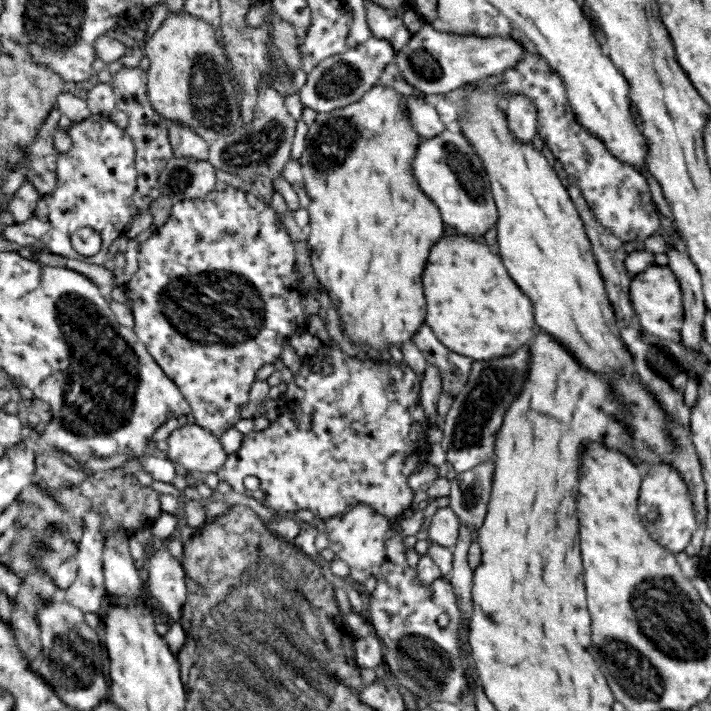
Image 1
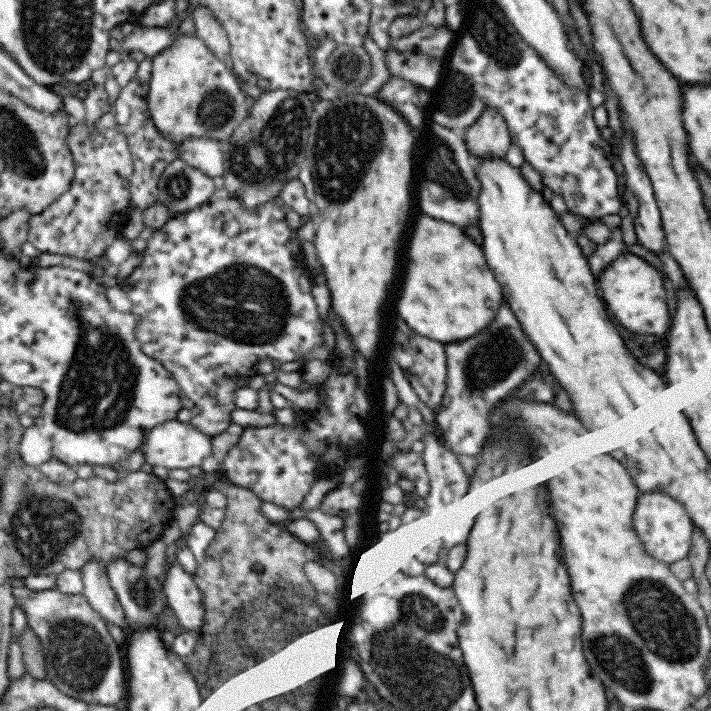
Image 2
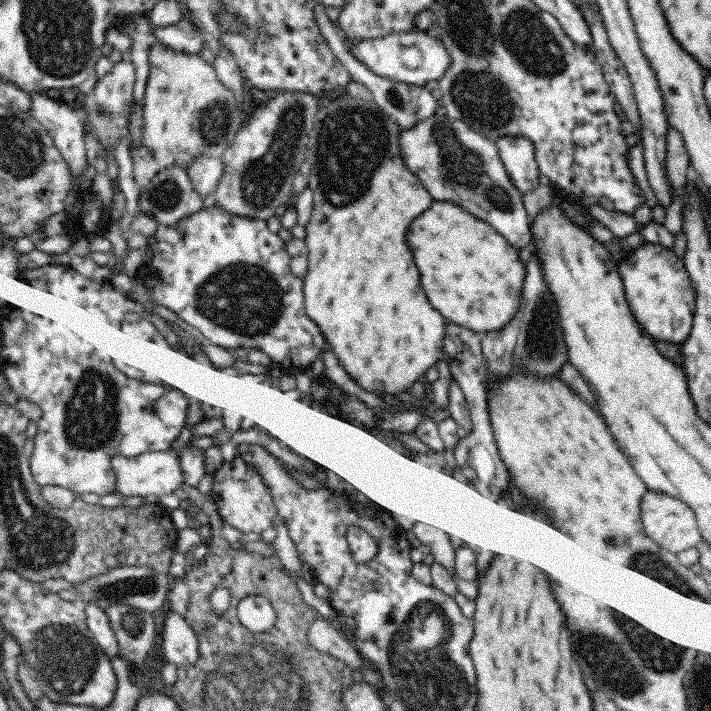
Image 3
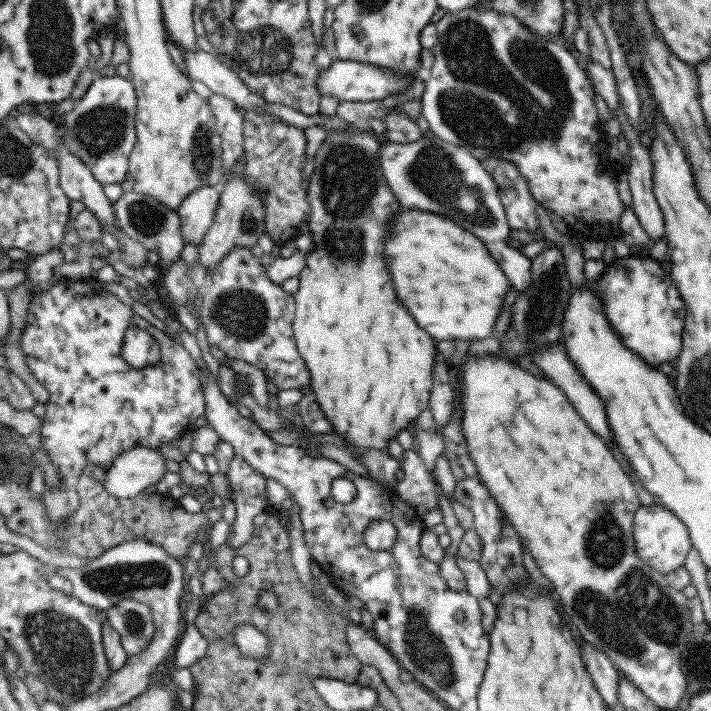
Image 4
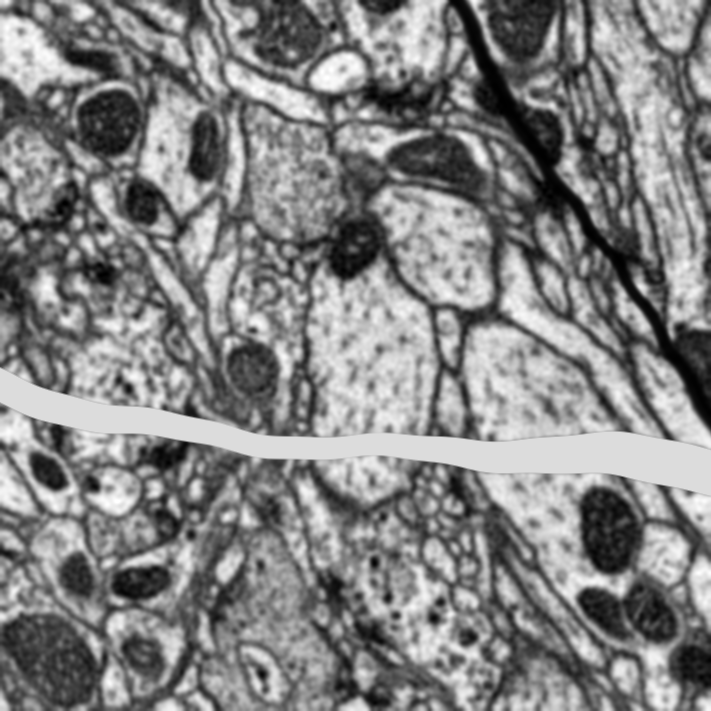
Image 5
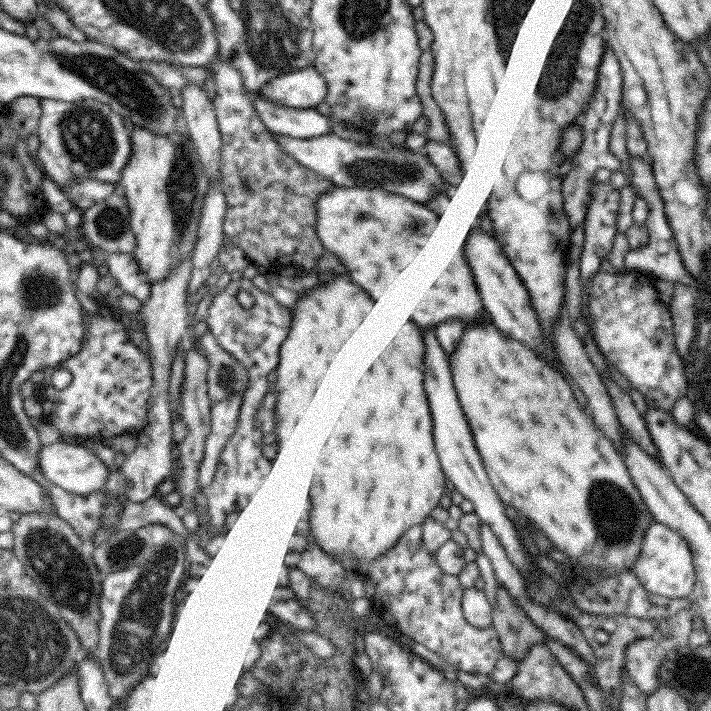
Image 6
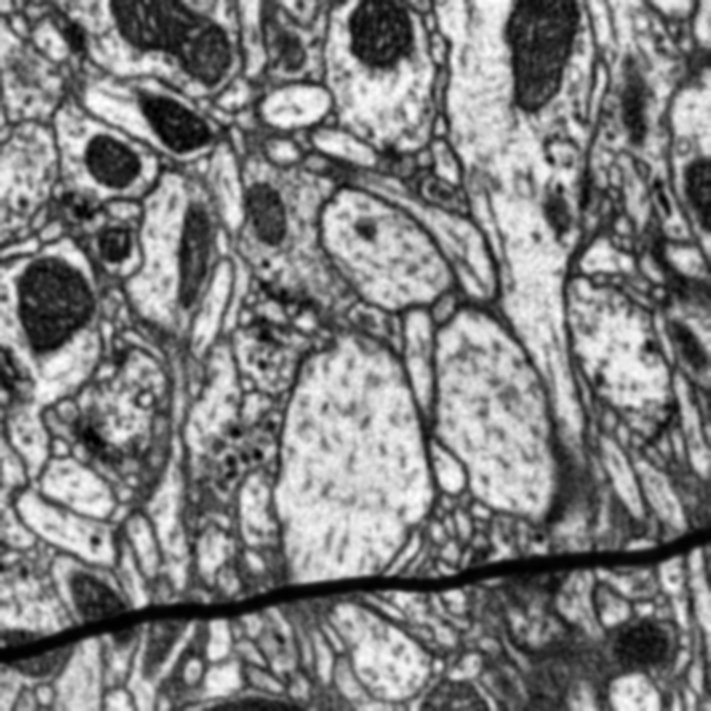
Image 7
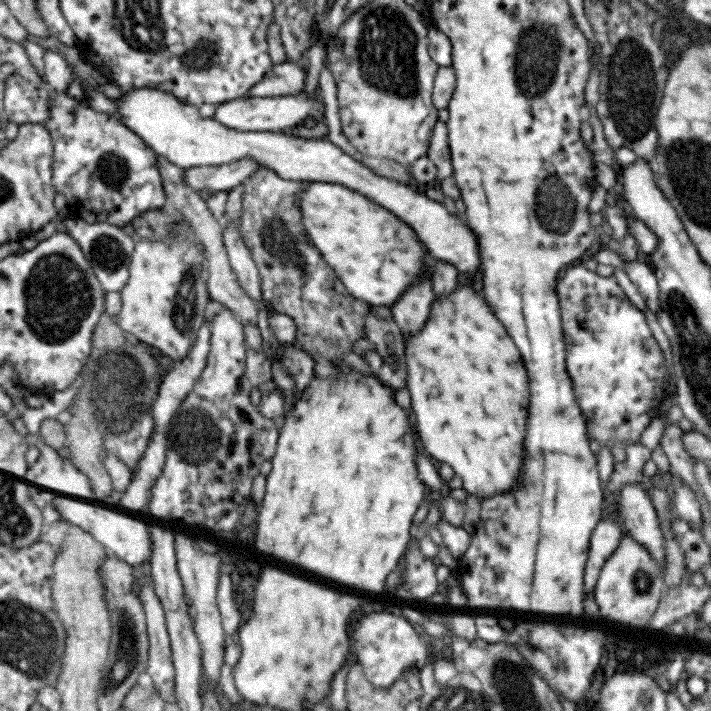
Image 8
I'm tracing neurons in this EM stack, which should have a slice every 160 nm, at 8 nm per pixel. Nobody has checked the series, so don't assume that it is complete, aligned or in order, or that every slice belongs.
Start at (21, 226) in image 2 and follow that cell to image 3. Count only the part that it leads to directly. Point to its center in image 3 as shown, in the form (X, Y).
(23, 533)

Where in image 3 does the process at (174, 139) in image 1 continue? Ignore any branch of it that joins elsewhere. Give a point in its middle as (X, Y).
(207, 173)

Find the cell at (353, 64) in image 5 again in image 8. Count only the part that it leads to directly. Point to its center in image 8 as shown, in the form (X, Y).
(277, 114)

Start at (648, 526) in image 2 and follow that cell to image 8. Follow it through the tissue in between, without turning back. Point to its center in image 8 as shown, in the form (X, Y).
(629, 586)

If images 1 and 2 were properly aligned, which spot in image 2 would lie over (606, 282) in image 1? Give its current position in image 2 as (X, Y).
(582, 269)

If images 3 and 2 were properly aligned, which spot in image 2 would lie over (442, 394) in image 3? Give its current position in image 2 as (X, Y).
(400, 403)

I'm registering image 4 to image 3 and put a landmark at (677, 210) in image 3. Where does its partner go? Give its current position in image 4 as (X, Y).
(670, 225)

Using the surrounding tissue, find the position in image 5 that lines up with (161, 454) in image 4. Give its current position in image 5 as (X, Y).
(162, 464)

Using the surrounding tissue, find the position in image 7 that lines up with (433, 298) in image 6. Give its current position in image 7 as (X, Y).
(421, 298)

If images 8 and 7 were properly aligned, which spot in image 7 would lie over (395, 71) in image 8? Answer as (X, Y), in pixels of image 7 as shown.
(397, 70)

